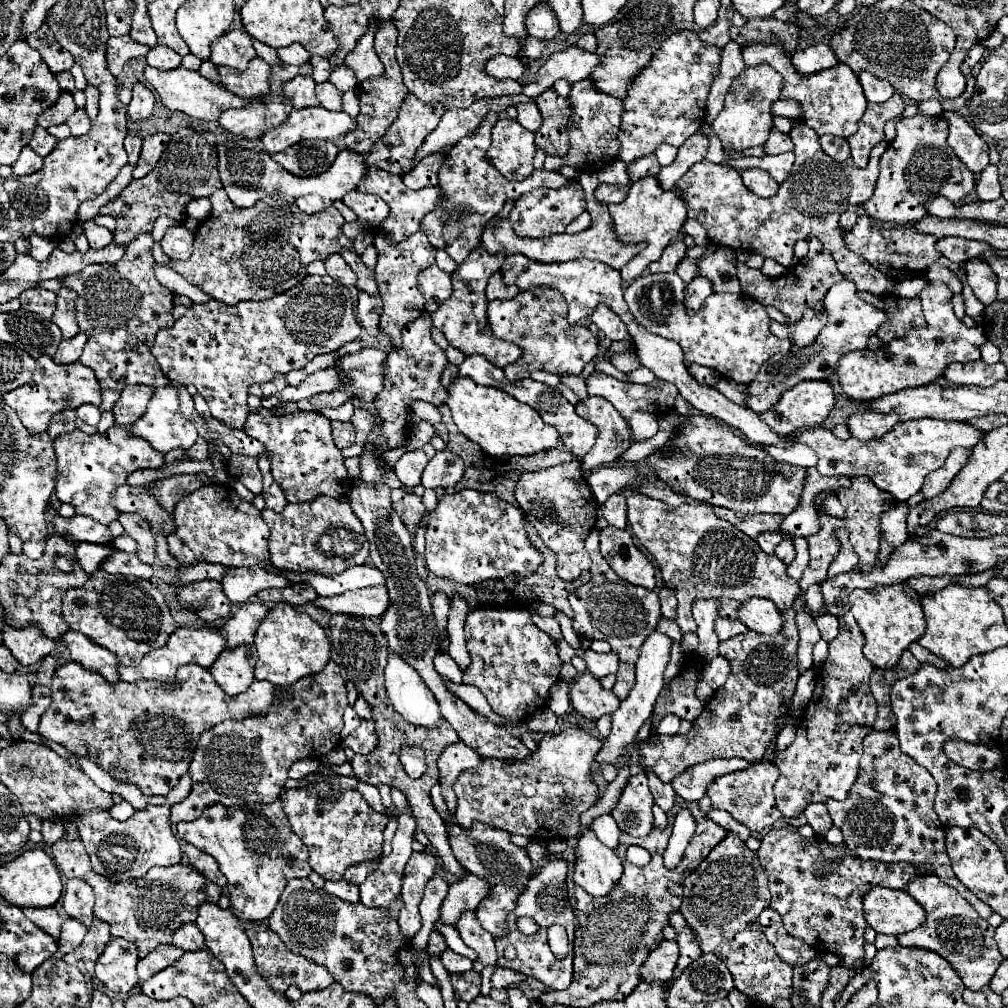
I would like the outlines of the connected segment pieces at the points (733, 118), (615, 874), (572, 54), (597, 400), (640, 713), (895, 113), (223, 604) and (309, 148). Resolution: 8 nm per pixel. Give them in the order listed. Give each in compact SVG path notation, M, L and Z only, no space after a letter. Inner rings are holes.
M768 65L746 67L744 73L732 83L732 89L728 91L724 101L724 109L712 123L712 131L728 149L728 155L734 157L750 147L766 143L768 133L772 129L770 105L780 97L780 89L782 89L782 77Z
M594 831L582 833L574 851L574 883L584 887L590 895L606 895L622 875L622 861L610 847L598 841Z
M572 45L564 51L552 53L546 63L538 69L536 77L532 83L524 85L524 95L526 97L538 97L546 89L554 85L558 79L566 79L570 83L576 83L580 79L586 79L596 67L600 65L600 55L586 51L578 45Z
M588 397L580 401L576 405L576 413L598 427L596 443L582 459L582 471L584 477L588 477L588 471L618 461L632 445L632 433L628 421L614 409L610 401L604 401L602 397Z
M652 631L650 637L644 641L644 645L640 647L640 657L636 661L636 685L632 687L628 699L620 705L618 711L612 713L612 731L604 743L604 747L598 751L592 767L590 767L590 773L598 773L602 765L618 765L620 759L624 757L626 749L634 743L636 735L638 735L638 729L642 727L642 723L652 715L652 709L654 709L654 703L664 687L664 681L662 681L662 675L664 675L664 669L670 661L670 649L672 649L672 639L662 633L662 631Z
M894 93L892 99L884 103L868 103L868 109L858 123L858 131L848 137L856 167L864 167L868 163L868 153L884 139L884 125L892 119L898 119L904 109L906 103L900 93Z
M204 579L178 589L178 601L194 609L202 621L218 621L232 611L230 599L224 595L220 581Z
M310 139L310 141L300 141L272 155L272 159L292 175L310 177L310 175L320 175L328 171L336 155L338 155L338 147L332 141Z

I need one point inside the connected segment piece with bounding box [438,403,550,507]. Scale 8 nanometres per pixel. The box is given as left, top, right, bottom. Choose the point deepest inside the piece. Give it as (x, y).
(499, 477)

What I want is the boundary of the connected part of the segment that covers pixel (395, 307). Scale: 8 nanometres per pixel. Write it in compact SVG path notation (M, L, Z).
M418 231L416 235L410 235L408 239L404 239L404 243L398 243L398 247L392 247L392 243L388 243L388 239L384 239L382 235L376 235L374 245L378 249L378 265L374 269L376 285L384 301L382 315L380 315L380 331L390 339L394 349L400 349L402 329L414 321L420 313L424 313L424 295L418 289L418 273L434 265L436 249L428 243L422 231Z

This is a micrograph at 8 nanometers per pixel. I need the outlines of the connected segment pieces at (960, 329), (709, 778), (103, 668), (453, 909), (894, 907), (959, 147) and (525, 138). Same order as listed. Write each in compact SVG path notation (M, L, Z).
M928 281L924 291L920 293L922 311L928 321L928 325L940 329L952 339L964 339L976 347L982 347L986 343L986 335L982 329L968 329L962 321L956 319L952 311L952 291L944 283Z
M712 759L712 761L704 761L688 767L688 771L684 771L682 775L678 775L672 781L672 787L676 791L676 795L680 795L686 801L698 801L704 793L706 787L718 779L724 773L732 773L738 769L748 767L750 763L744 763L742 759Z
M78 631L64 633L62 643L70 649L72 661L78 661L78 663L82 663L82 667L100 673L110 685L120 681L118 657L112 651L92 643L92 639L88 639L86 635L82 635Z
M466 875L464 879L456 881L454 885L450 885L448 897L444 899L440 921L456 925L460 915L466 911L474 911L478 903L486 897L486 893L488 893L488 883L484 883L476 875Z
M872 887L864 899L864 917L876 933L902 935L926 921L926 911L908 891Z
M944 111L944 119L948 119L950 135L948 135L948 145L954 149L954 153L964 161L964 165L980 173L988 165L988 143L970 127L970 123L956 111Z
M500 119L492 129L488 161L512 181L520 181L534 171L534 133L514 119Z

